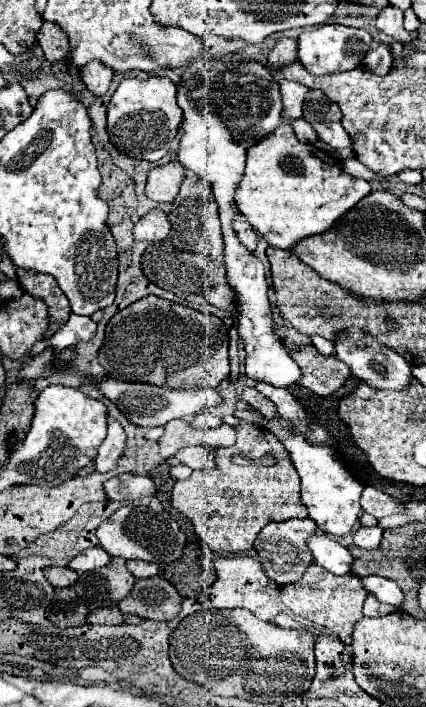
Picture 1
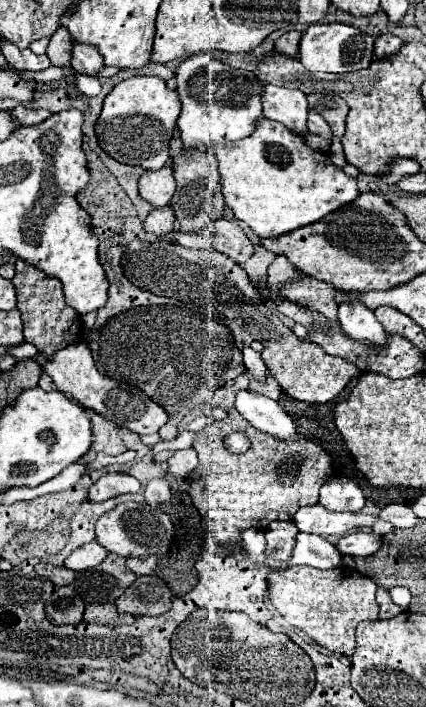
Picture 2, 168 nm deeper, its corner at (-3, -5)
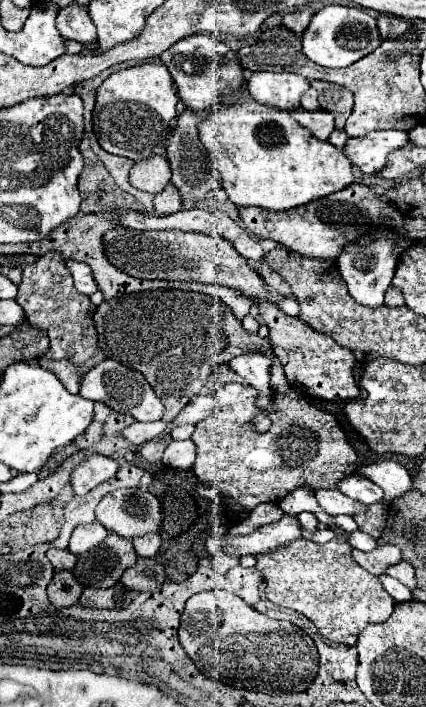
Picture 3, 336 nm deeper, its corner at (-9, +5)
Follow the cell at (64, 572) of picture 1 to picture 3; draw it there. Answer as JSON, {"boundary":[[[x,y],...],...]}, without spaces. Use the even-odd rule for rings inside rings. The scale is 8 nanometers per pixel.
{"boundary":[[[50,548],[46,552],[46,558],[52,562],[52,566],[56,570],[70,570],[74,568],[76,564],[76,556],[70,552],[70,550],[56,550],[56,548]]]}

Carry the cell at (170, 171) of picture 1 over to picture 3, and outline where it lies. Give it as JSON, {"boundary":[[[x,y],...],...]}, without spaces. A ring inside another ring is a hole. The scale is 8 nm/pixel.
{"boundary":[[[154,154],[150,158],[134,162],[130,168],[130,184],[136,190],[144,190],[150,194],[158,194],[170,182],[170,164],[164,156]]]}

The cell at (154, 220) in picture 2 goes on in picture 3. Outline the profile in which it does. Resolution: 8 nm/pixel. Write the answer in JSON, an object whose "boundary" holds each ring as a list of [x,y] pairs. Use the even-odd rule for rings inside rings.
{"boundary":[[[168,184],[162,192],[158,192],[154,196],[154,210],[156,214],[160,216],[168,216],[168,214],[174,214],[178,210],[182,210],[182,200],[180,200],[180,192]]]}

